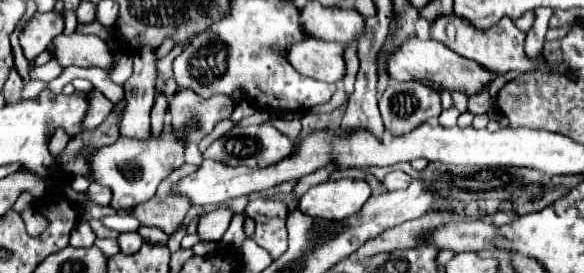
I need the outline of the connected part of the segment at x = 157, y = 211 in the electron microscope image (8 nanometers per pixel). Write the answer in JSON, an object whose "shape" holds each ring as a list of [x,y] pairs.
{"shape":[[[184,163],[182,167],[174,169],[172,175],[168,175],[162,181],[158,193],[150,201],[146,201],[142,205],[136,205],[130,211],[120,211],[120,213],[136,217],[140,221],[140,225],[156,225],[168,235],[174,233],[180,227],[182,219],[186,217],[186,213],[190,209],[190,203],[188,203],[188,199],[172,199],[172,195],[168,195],[168,187],[172,187],[172,183],[176,179],[182,179],[184,175],[190,175],[196,169],[198,169],[196,165]]]}

